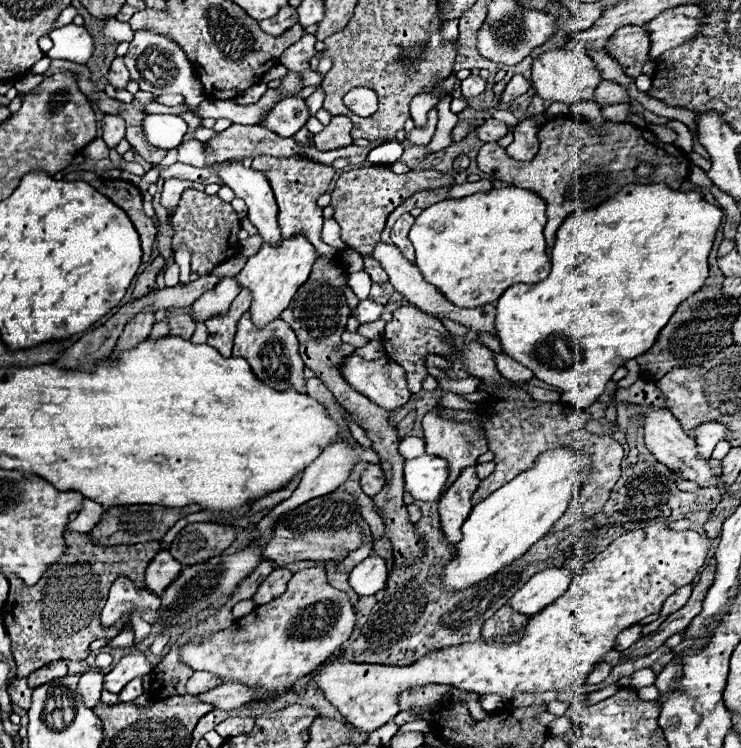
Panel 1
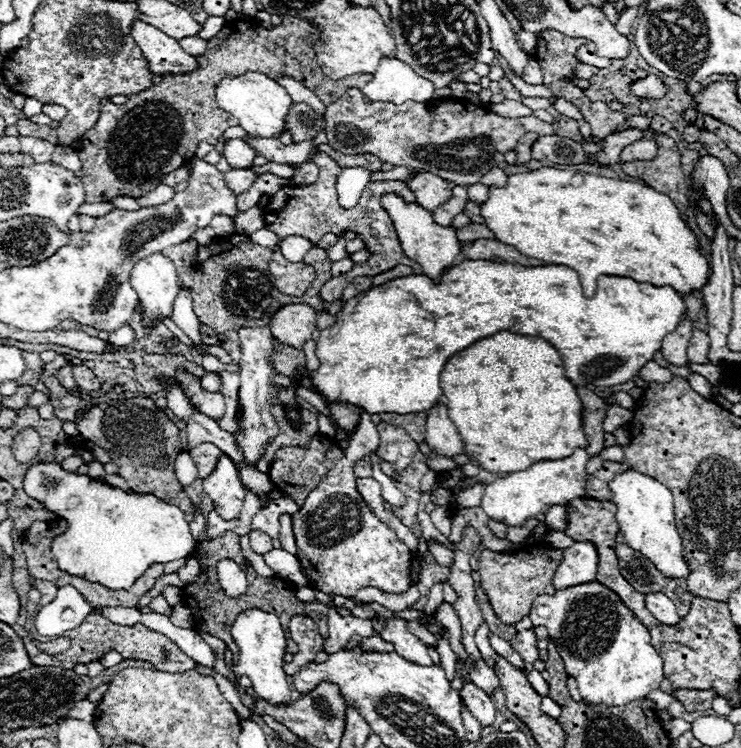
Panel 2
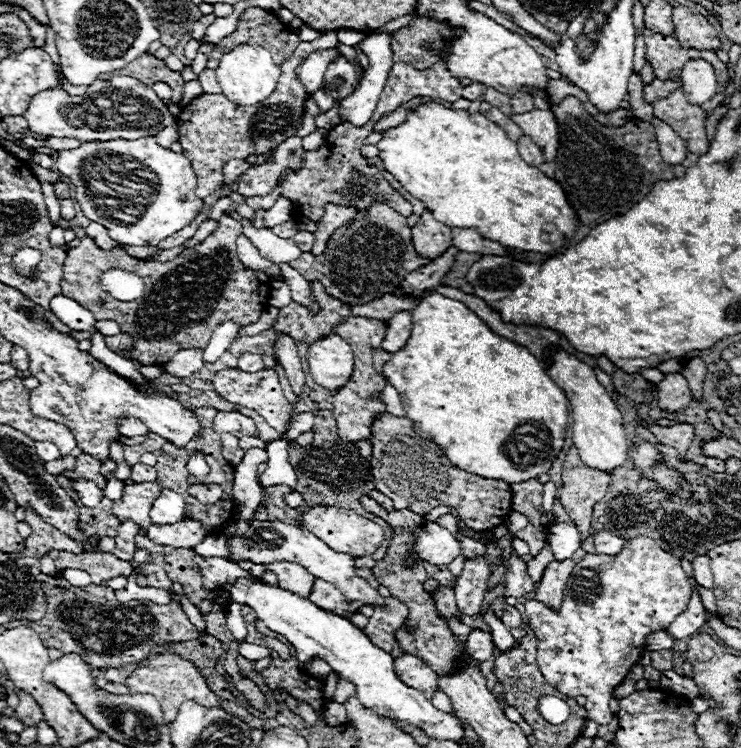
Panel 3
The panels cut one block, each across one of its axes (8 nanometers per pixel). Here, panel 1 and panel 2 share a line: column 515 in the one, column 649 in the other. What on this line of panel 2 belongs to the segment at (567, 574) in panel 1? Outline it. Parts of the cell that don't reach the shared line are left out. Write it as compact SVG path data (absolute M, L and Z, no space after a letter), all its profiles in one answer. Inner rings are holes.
M660 592L658 594L646 594L646 606L650 608L652 616L656 616L658 622L662 622L666 626L676 626L680 620L674 602Z

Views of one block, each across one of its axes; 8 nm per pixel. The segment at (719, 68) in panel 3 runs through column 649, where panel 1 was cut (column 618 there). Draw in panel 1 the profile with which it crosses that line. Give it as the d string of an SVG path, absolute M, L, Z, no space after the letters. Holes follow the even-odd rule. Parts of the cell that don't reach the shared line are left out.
M622 26L614 32L614 36L608 40L606 50L610 56L614 56L624 72L632 78L642 74L642 66L652 60L650 58L650 34L644 26Z

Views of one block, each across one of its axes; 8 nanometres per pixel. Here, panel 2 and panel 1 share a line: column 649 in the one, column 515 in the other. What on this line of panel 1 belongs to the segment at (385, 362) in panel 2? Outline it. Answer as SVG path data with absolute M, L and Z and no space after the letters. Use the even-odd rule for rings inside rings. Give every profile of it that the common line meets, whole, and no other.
M634 184L592 212L576 212L558 228L550 276L538 284L514 284L500 296L494 328L502 350L530 368L534 378L562 388L562 403L588 408L620 366L644 354L656 342L660 328L668 324L680 302L704 286L708 254L720 222L722 210L708 204L702 194L672 192L664 184Z

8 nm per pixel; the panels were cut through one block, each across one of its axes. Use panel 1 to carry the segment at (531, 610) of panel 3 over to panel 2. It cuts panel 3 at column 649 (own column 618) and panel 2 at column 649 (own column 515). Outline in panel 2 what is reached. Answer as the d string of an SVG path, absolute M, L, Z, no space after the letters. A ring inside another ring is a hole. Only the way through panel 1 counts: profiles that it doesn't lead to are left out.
M598 582L556 590L556 594L538 596L532 604L530 620L534 628L536 626L548 628L550 638L556 640L560 656L566 664L566 672L568 676L576 678L584 702L624 706L632 700L646 698L652 690L658 690L660 682L664 680L662 658L650 644L650 632L646 630L646 626L630 612L630 608L626 608L626 604L620 600L618 594L614 594L610 588Z

